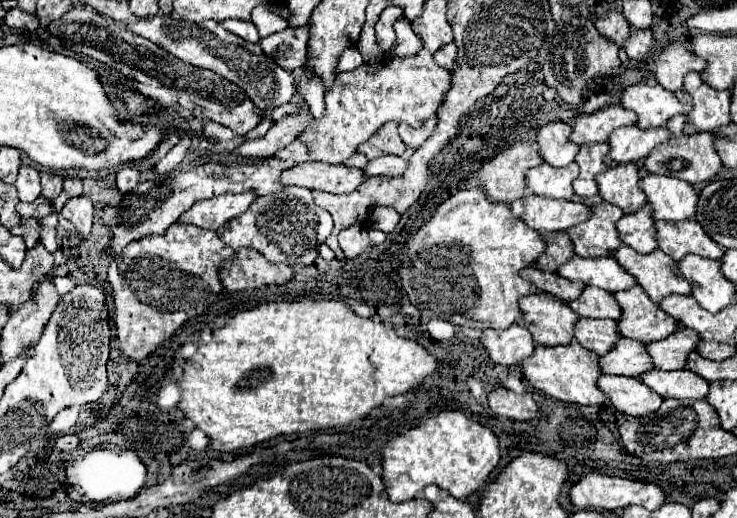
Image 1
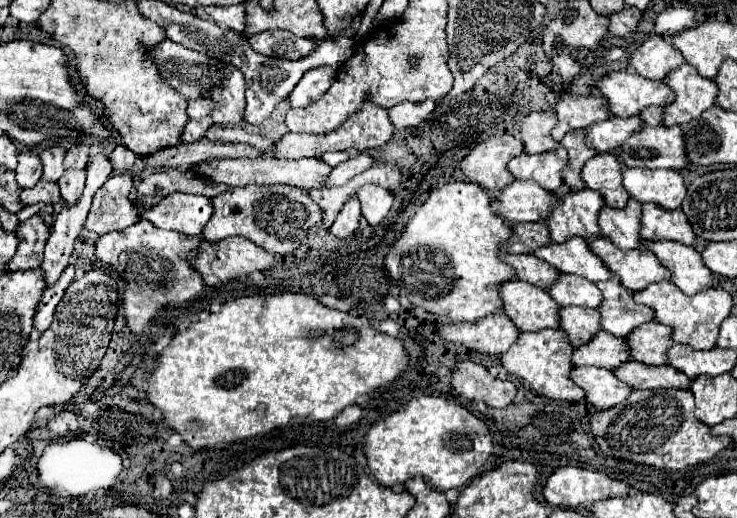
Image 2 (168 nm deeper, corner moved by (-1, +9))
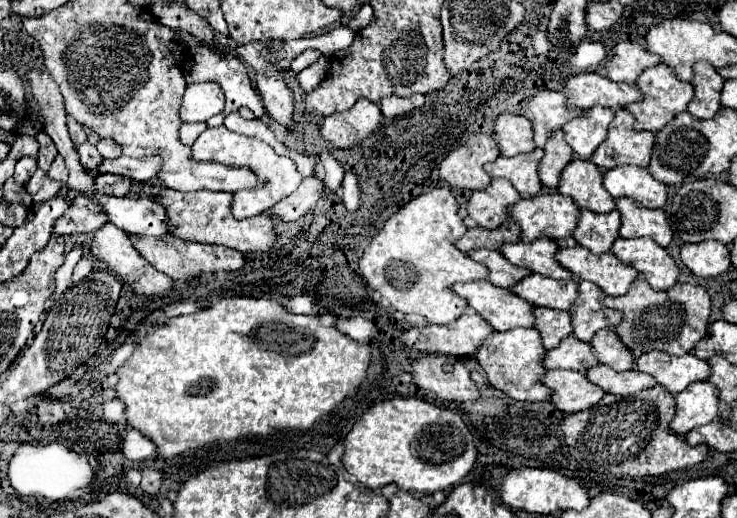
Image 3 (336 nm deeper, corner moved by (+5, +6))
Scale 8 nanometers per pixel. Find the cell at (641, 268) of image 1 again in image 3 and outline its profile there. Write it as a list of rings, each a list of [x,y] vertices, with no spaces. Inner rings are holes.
[[[575,245],[571,249],[559,249],[555,259],[561,267],[571,271],[573,277],[595,283],[605,295],[625,295],[625,291],[637,277],[637,273],[617,261],[615,255],[593,255],[581,245]]]

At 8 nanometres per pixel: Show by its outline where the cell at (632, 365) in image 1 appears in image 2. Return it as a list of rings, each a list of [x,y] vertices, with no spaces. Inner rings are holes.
[[[599,330],[599,336],[585,344],[583,348],[575,350],[573,364],[575,366],[603,366],[617,370],[623,362],[631,360],[631,348],[625,338],[611,336],[605,330]]]

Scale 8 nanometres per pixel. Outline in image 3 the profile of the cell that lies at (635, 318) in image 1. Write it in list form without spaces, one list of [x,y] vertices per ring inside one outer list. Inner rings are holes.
[[[589,281],[579,283],[579,297],[567,311],[571,315],[573,337],[577,337],[579,341],[587,341],[589,337],[593,337],[595,331],[619,323],[621,313],[605,307],[601,299],[603,295],[601,291],[597,291],[597,287],[593,287],[593,283]]]

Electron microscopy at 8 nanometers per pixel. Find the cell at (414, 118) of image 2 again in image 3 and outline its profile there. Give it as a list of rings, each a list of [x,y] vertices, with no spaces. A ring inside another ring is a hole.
[[[385,95],[379,103],[381,111],[383,111],[383,117],[387,119],[393,119],[405,111],[411,111],[411,109],[417,109],[425,103],[425,95],[411,95],[411,97],[397,97],[397,95]]]

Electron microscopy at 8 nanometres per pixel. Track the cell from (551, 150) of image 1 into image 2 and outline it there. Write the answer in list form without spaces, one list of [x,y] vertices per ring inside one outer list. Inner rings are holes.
[[[531,112],[527,120],[521,124],[521,140],[525,144],[525,152],[543,154],[559,148],[561,144],[553,140],[551,130],[557,124],[557,116],[549,112]]]

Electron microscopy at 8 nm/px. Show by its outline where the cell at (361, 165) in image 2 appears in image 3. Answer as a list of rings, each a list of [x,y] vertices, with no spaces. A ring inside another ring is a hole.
[[[307,177],[301,181],[301,185],[293,195],[281,199],[265,213],[271,215],[273,221],[295,221],[315,207],[315,203],[321,197],[321,191],[323,191],[323,181],[317,177]]]

